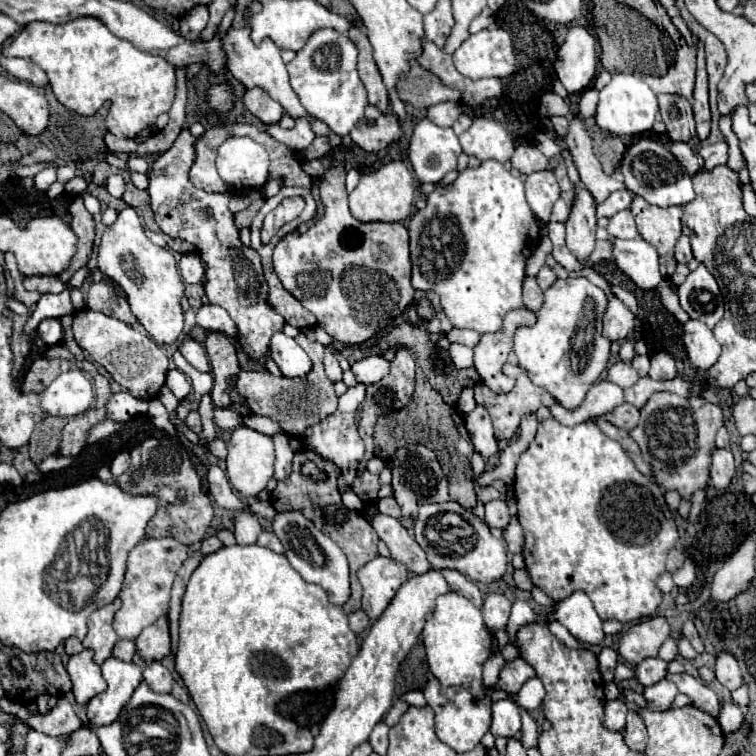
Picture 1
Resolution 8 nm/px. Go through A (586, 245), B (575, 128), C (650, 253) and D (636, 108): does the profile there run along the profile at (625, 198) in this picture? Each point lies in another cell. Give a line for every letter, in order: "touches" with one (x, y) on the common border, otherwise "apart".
A: touches (595, 210)
B: touches (610, 194)
C: apart
D: apart

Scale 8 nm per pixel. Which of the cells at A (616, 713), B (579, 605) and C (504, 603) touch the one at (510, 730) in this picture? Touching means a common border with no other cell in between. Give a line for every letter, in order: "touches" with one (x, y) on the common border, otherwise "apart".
A: apart
B: apart
C: apart

